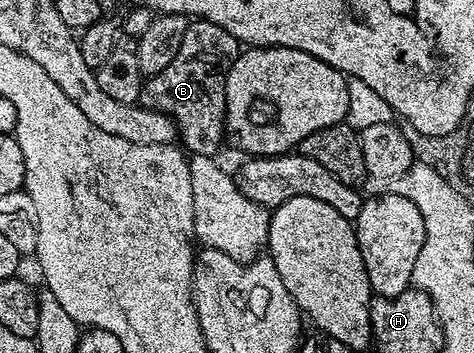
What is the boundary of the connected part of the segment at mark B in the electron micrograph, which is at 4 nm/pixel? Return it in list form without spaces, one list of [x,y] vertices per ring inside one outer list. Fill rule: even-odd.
[[[193,19],[182,38],[182,46],[176,57],[170,62],[170,66],[166,66],[166,70],[149,76],[143,81],[139,103],[143,104],[145,108],[153,108],[170,116],[176,124],[179,143],[189,153],[197,156],[215,157],[216,151],[220,148],[220,143],[223,145],[226,140],[224,115],[226,114],[228,68],[236,61],[241,51],[242,45],[240,41],[234,38],[234,34],[222,30],[222,26],[214,26],[214,22],[209,20]]]

